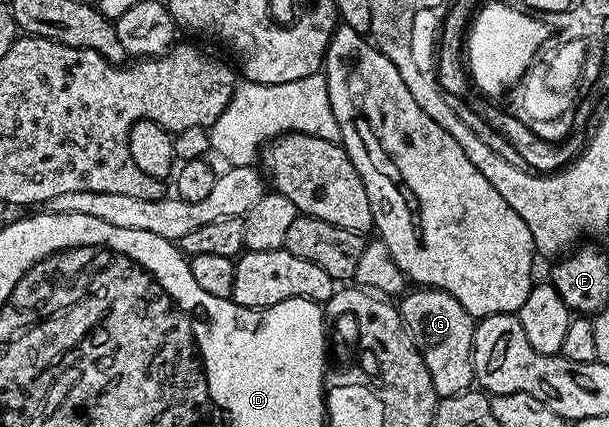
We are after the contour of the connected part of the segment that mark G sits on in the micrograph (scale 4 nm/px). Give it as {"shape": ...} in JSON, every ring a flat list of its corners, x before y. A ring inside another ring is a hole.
{"shape":[[421,287,402,294,399,299,401,320,413,336,415,345,431,373,431,385,435,385,438,397,446,399,470,390,474,386,473,377,473,316,446,291,436,291,434,287]]}

